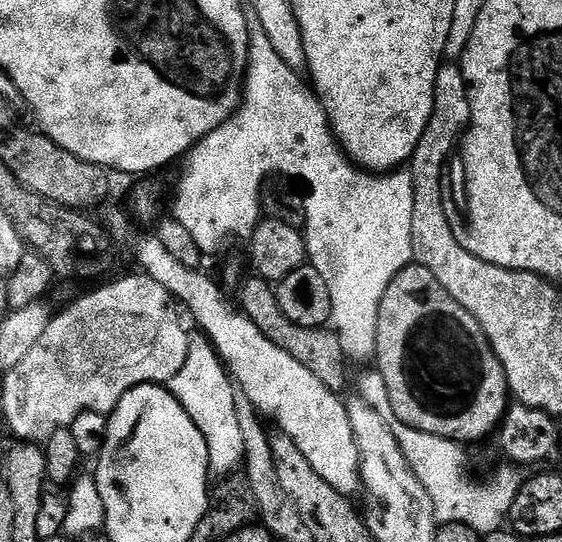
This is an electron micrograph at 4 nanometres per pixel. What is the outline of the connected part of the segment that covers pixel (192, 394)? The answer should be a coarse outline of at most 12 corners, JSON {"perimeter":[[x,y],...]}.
{"perimeter":[[192,335],[169,391],[201,430],[211,472],[240,471],[237,388],[211,341]]}

